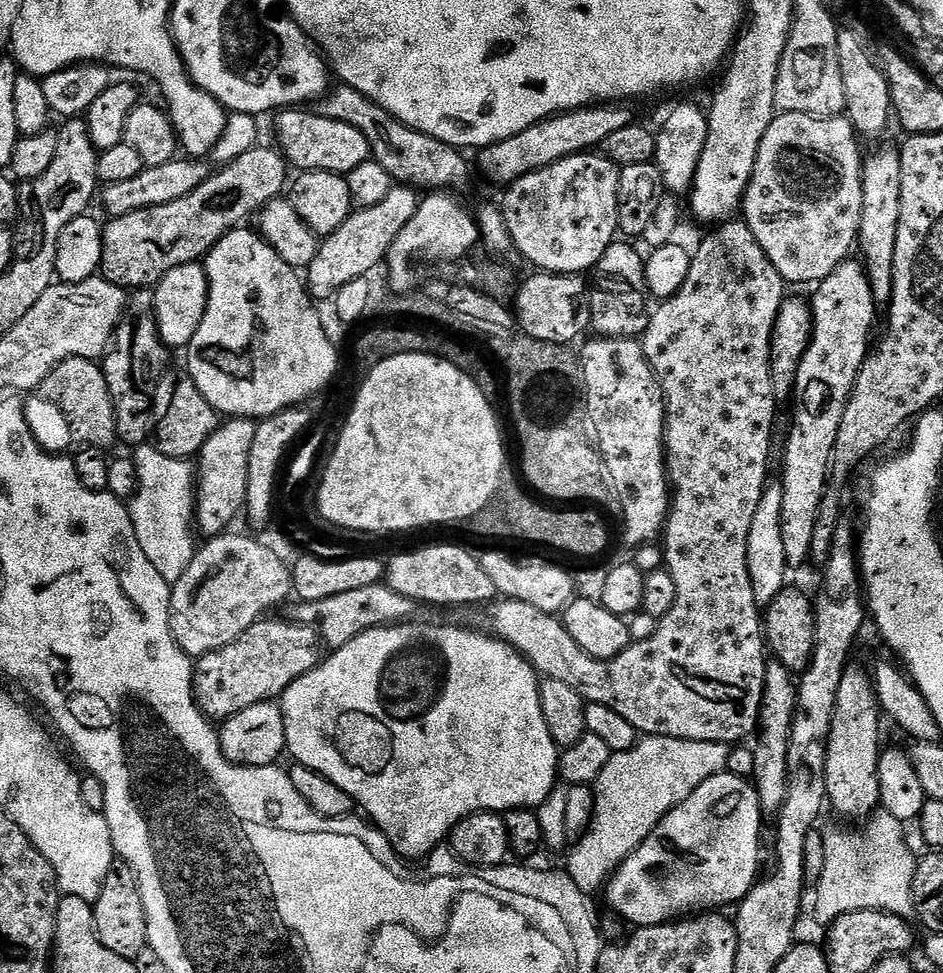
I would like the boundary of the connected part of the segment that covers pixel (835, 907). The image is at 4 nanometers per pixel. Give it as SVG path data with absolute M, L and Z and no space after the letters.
M883 810L877 811L867 824L868 828L861 832L832 828L823 833L826 866L822 870L822 878L814 886L816 920L823 926L831 926L838 918L842 918L842 914L862 910L915 917L912 883L918 856L912 853L911 846L904 841L905 825Z

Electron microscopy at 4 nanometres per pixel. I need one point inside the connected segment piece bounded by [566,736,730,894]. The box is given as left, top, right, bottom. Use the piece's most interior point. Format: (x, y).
(636, 788)

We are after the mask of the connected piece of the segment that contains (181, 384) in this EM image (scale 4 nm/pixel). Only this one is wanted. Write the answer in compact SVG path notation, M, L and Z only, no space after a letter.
M187 371L168 372L160 380L156 392L154 388L154 403L150 408L156 415L156 440L154 446L162 454L192 458L200 453L202 446L214 434L222 423L221 413L216 411L206 398L202 398L202 390L192 383Z

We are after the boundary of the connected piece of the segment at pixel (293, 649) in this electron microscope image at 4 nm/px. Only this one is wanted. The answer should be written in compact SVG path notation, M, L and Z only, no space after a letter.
M261 618L256 621L254 626L250 626L241 634L234 642L230 642L226 646L222 646L218 650L214 650L210 654L199 657L194 664L194 691L196 693L196 702L200 706L200 711L213 722L223 722L229 720L234 714L242 714L242 710L250 710L250 706L258 706L259 704L267 704L275 701L277 698L283 697L284 691L295 682L298 678L302 678L310 670L314 670L320 665L322 653L320 653L320 646L322 648L322 637L315 627L311 624L298 624L291 619L285 620L268 620L272 618Z

